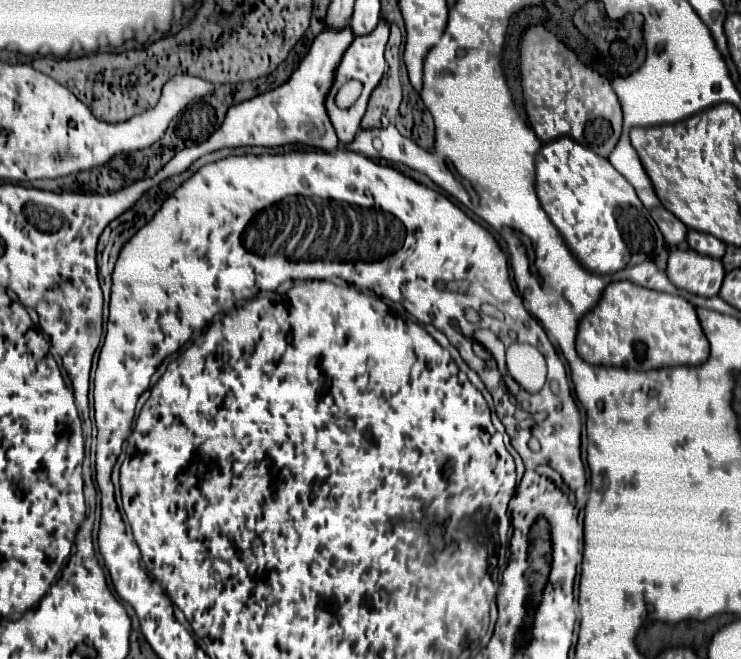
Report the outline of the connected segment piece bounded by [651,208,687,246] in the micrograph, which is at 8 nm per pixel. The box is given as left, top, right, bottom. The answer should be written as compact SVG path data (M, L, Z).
M655 208L655 210L651 210L651 218L661 228L661 234L663 234L667 246L677 246L677 244L685 242L687 226L681 220L677 220L671 212L667 212L665 208Z

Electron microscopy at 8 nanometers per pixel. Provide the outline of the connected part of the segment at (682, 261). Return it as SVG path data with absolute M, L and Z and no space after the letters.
M675 250L669 254L667 276L677 288L709 298L719 294L725 270L717 258L709 258L693 250Z

